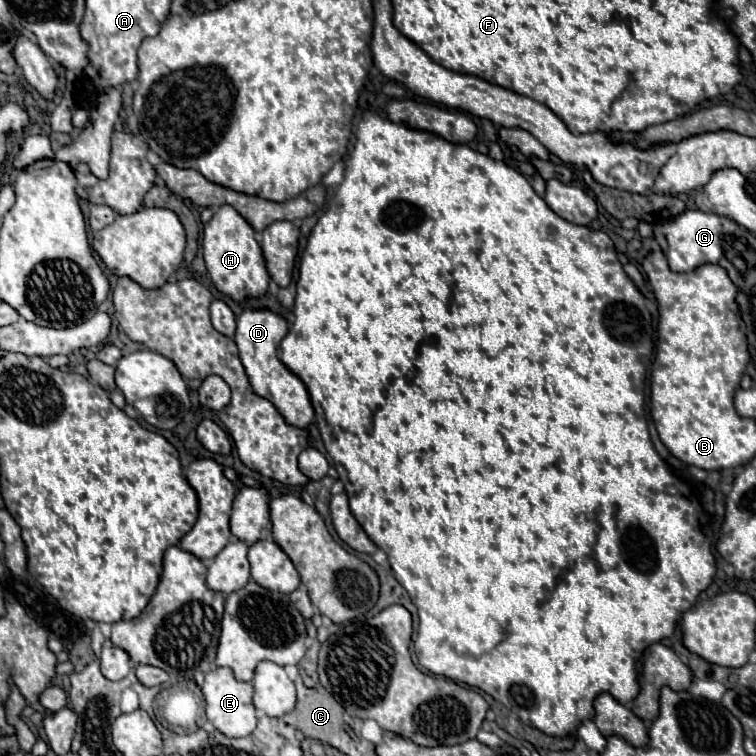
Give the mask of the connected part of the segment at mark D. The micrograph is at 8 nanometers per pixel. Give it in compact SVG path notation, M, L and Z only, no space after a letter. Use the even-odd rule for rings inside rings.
M245 309L237 319L237 331L235 331L233 339L239 347L239 357L247 371L253 393L271 401L289 425L307 429L313 421L313 405L311 405L309 393L307 393L303 381L297 375L293 375L277 357L279 343L283 341L285 335L287 335L287 323L283 317L279 317L271 311Z

